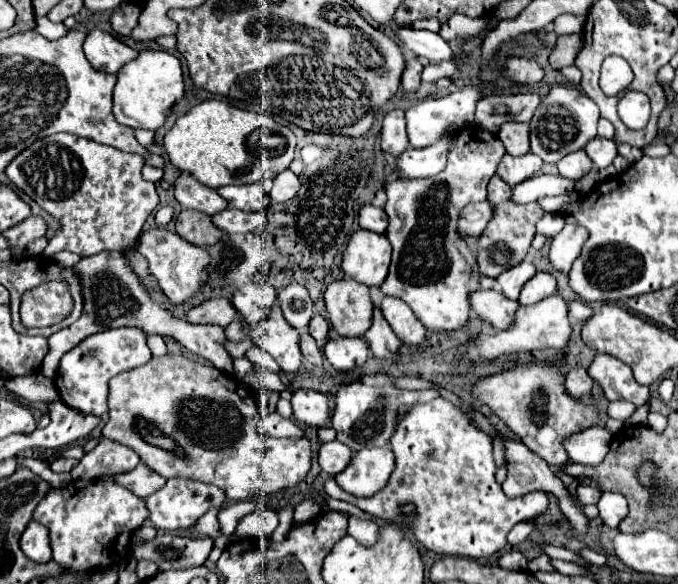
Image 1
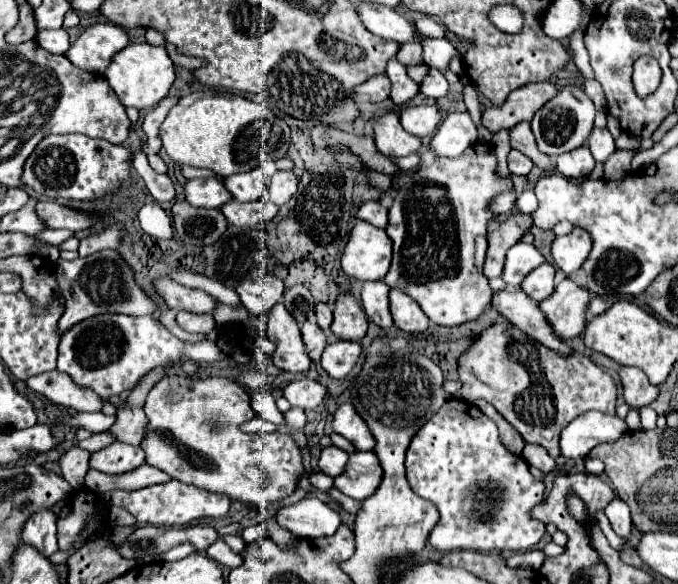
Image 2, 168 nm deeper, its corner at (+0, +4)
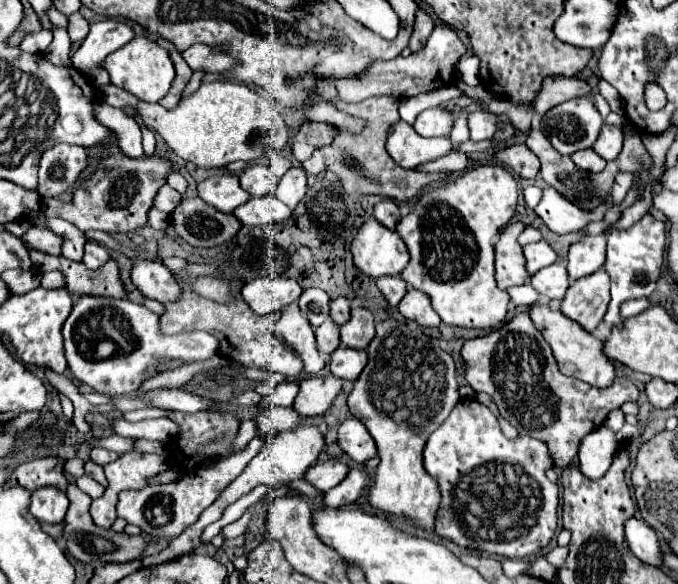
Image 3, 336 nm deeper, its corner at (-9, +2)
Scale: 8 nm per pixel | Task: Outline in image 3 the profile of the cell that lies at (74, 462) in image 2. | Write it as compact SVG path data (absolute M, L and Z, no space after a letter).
M92 449L90 451L90 461L98 463L98 465L106 465L106 463L110 463L114 459L116 459L114 451L108 451L108 449Z

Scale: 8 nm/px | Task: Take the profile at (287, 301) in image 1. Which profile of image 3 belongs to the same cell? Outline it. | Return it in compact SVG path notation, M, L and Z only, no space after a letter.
M306 289L300 295L300 311L308 317L312 327L318 327L328 317L328 301L330 297L322 289Z

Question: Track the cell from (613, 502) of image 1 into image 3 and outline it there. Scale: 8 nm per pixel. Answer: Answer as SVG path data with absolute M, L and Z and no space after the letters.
M630 517L624 523L624 535L626 535L626 543L630 547L630 551L644 563L648 565L662 565L660 561L660 547L658 547L658 539L652 527L648 527L644 521Z

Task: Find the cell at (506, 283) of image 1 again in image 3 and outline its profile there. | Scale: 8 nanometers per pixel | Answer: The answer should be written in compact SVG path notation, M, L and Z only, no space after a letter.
M542 239L538 243L528 243L524 247L524 257L526 257L526 271L532 277L536 271L540 271L542 267L548 267L550 263L556 261L556 253L554 249Z

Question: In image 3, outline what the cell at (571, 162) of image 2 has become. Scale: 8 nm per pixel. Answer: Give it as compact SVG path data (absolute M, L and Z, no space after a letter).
M592 149L574 153L574 155L572 155L572 161L576 163L578 169L590 171L590 173L600 173L600 171L606 167L606 161L604 161L600 155L596 155Z

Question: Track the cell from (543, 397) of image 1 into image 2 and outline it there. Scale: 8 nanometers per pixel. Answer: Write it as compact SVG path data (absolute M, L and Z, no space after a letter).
M507 319L483 329L471 347L459 357L459 379L463 387L455 393L463 401L489 401L523 437L525 443L537 443L549 451L553 459L561 457L559 435L581 413L599 409L615 413L617 383L613 377L591 363L581 353L561 357L521 333Z

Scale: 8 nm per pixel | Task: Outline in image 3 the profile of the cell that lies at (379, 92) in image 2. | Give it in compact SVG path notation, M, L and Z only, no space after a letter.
M436 25L422 51L410 53L408 57L396 57L392 61L372 63L364 71L364 75L360 75L360 77L338 79L336 91L338 91L338 97L346 103L360 103L368 97L378 97L378 95L390 95L390 97L396 97L396 99L404 99L404 97L412 97L412 95L418 95L418 93L428 93L428 91L440 89L444 85L452 85L454 63L464 53L466 53L466 47L458 39L456 31L448 25Z

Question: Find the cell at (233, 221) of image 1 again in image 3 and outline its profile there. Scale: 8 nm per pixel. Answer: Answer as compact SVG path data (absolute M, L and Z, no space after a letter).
M276 195L252 197L244 205L234 209L234 217L242 225L270 225L280 223L290 217L290 209L276 199Z

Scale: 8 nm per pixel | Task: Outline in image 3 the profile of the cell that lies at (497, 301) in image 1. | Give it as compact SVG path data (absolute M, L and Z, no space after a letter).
M534 303L530 307L528 315L534 321L534 327L544 335L544 339L552 347L554 357L558 361L558 367L564 375L576 377L588 385L594 385L594 387L606 387L614 381L614 377L616 377L614 365L602 353L602 341L600 339L596 339L588 331L582 331L582 327L578 327L578 323L574 323L572 319L562 315L558 309L550 309L544 303Z

